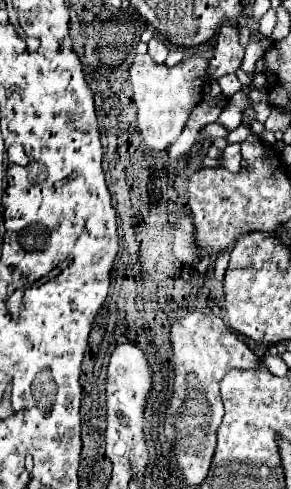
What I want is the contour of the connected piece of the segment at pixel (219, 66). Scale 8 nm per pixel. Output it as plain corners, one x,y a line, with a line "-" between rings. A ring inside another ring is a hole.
224,23
218,31
216,45
214,45
214,57
210,59
208,75
210,77
222,77
235,73
242,65
244,59
244,47
240,45
240,29
236,25

